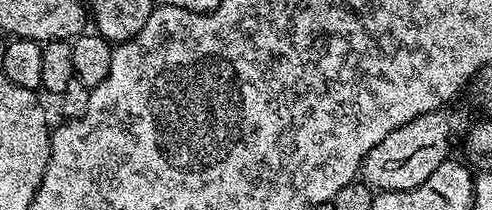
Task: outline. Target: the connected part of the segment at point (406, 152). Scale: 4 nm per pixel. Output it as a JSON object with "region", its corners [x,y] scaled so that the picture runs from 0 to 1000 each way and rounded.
{"region":[[[890,519],[827,576],[827,595],[811,595],[746,748],[734,771],[732,848],[766,910],[825,910],[843,900],[843,881],[860,881],[892,786],[915,752],[921,676],[939,657],[947,619],[945,548],[937,529]]]}

